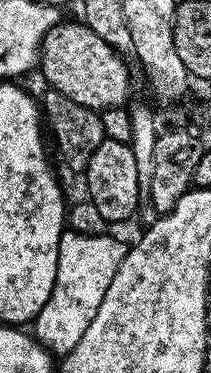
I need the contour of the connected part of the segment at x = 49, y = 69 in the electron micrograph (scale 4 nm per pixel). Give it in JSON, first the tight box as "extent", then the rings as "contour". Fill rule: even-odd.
{"extent":[40,21,130,113],"contour":[[[59,21],[52,29],[48,29],[42,42],[40,71],[42,67],[42,75],[50,82],[49,86],[53,90],[64,93],[64,97],[72,97],[72,101],[99,113],[110,107],[122,107],[126,103],[124,101],[130,95],[130,71],[126,65],[128,65],[127,60],[110,48],[107,41],[98,37],[82,21],[77,21],[77,23]]]}

